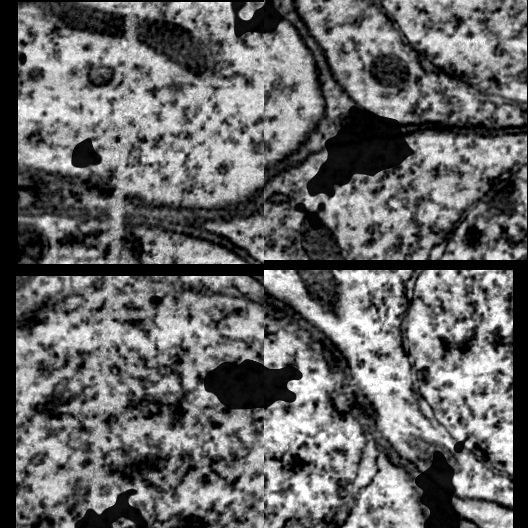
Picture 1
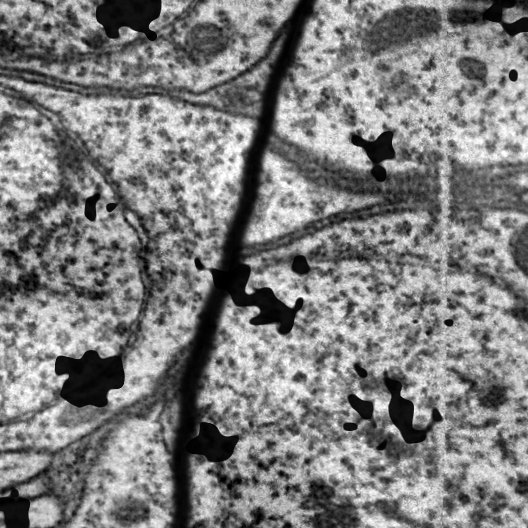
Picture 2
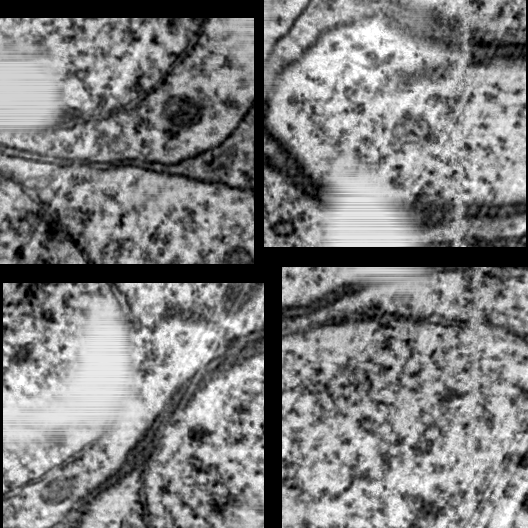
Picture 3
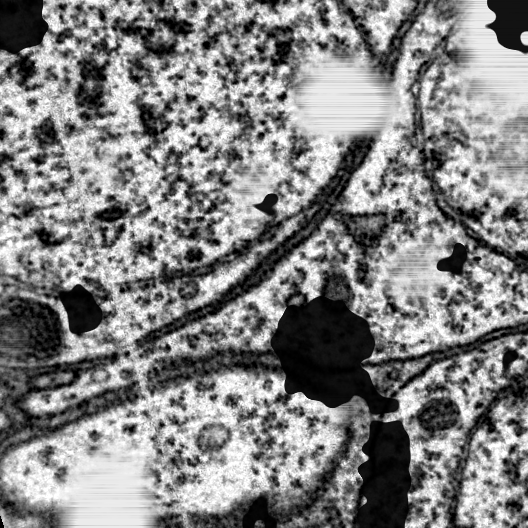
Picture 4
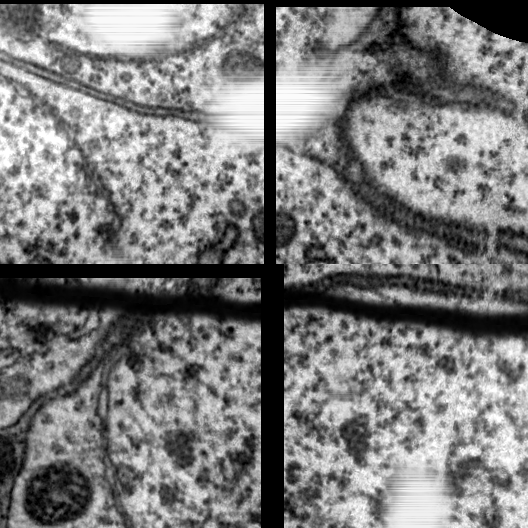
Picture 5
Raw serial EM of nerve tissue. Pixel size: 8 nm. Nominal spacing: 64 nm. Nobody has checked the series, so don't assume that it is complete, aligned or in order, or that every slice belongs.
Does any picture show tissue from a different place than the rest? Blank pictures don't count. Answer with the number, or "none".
none

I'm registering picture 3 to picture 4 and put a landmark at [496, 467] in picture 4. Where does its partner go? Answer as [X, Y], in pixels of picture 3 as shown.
[147, 41]

